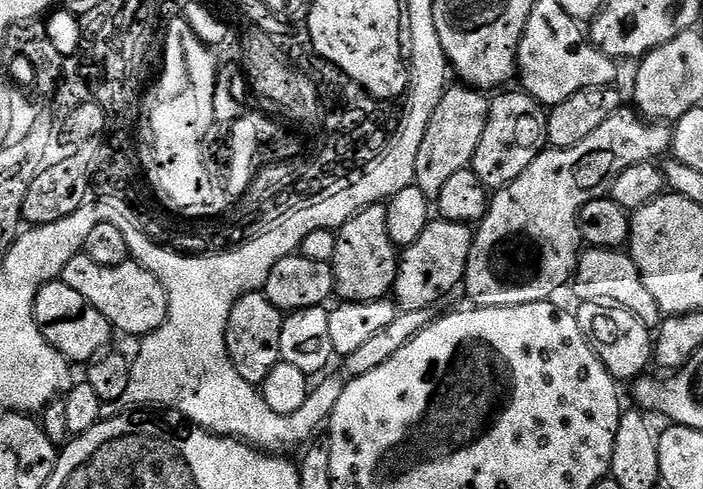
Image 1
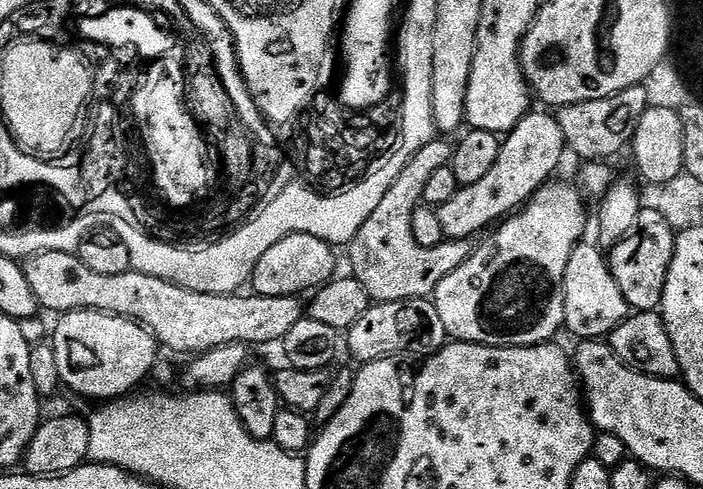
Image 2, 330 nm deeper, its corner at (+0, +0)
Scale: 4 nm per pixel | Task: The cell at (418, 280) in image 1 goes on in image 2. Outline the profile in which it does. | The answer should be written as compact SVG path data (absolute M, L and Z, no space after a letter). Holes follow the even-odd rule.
M529 111L528 115L522 118L522 122L518 122L516 129L503 137L498 162L494 162L494 166L489 173L480 181L474 182L474 186L462 186L459 188L454 194L454 198L450 198L450 202L446 202L442 207L436 209L438 222L442 222L442 230L448 240L472 240L476 238L476 235L483 228L489 227L488 229L491 229L497 222L503 221L517 210L523 208L535 196L539 188L543 188L545 184L555 177L552 175L555 174L560 159L566 156L562 126L559 119L551 111L540 111L544 112Z

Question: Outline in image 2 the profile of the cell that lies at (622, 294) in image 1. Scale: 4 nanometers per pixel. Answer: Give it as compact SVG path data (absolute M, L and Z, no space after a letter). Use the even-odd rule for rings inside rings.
M581 242L570 256L564 279L564 328L577 336L577 341L603 341L630 315L628 302L608 265L608 256L595 243Z

